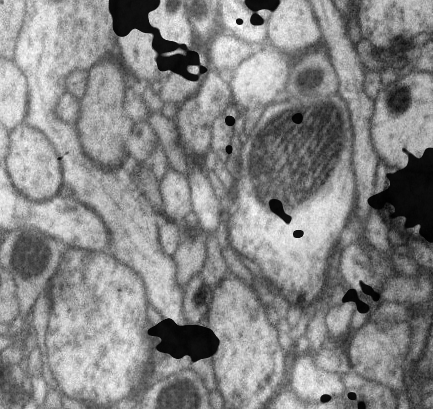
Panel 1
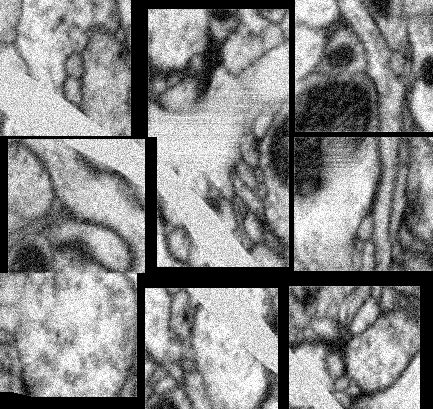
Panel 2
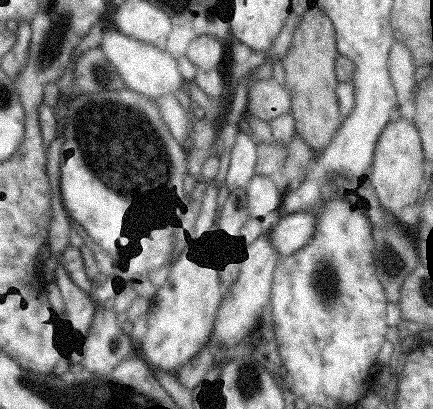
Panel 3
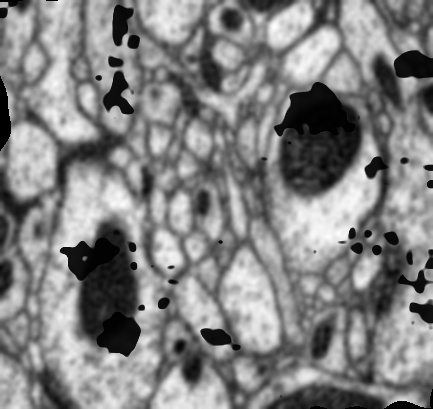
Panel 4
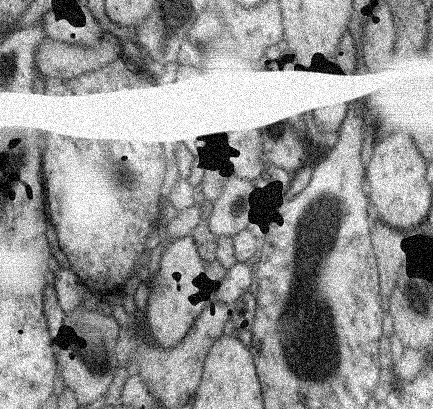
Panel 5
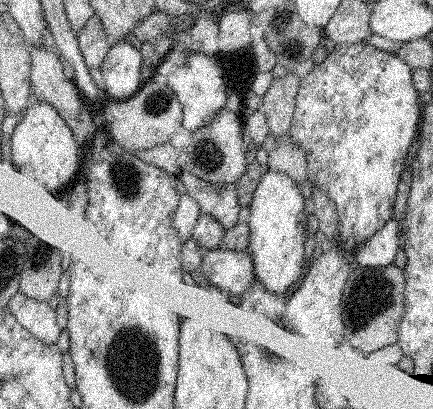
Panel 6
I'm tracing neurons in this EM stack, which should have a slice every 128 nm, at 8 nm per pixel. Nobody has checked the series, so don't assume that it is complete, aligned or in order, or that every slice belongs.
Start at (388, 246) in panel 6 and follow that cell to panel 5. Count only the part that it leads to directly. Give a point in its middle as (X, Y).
(70, 293)

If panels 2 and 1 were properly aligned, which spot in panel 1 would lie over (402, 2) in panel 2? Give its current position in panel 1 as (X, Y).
(382, 24)

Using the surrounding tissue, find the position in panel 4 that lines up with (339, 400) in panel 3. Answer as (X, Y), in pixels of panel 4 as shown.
(84, 406)

